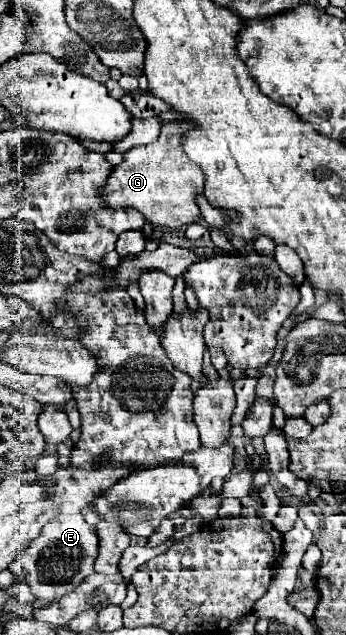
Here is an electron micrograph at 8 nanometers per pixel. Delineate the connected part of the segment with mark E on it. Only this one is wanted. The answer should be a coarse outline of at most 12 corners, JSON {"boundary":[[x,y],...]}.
{"boundary":[[81,514],[57,516],[19,562],[49,604],[93,572],[99,538]]}

